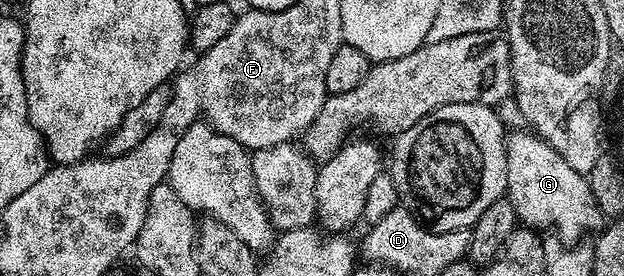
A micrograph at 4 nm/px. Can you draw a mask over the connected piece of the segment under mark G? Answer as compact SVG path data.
M524 131L525 133L513 133L510 132L505 139L505 150L507 151L507 183L505 184L505 192L507 194L507 199L511 203L511 207L517 213L518 222L522 226L528 227L534 231L542 231L541 229L549 229L545 231L552 231L556 236L560 237L562 241L566 243L577 243L590 233L590 235L596 234L598 230L602 228L603 218L599 207L595 203L595 195L591 195L591 187L589 186L589 179L586 174L580 173L579 171L574 171L573 168L568 165L568 163L563 163L563 159L560 155L555 152L554 149L550 147L545 140L538 137L536 133L532 131Z

